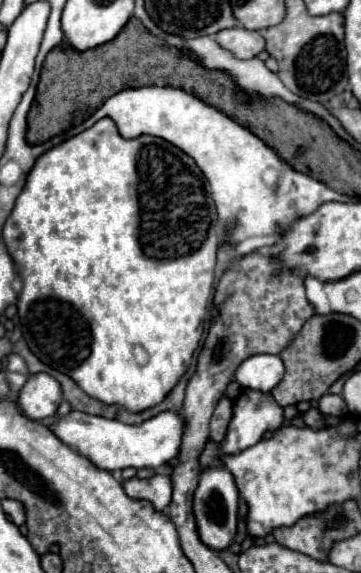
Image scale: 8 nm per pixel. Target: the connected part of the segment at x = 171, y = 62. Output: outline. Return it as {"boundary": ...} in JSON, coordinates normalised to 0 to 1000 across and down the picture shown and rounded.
{"boundary":[[[363,30],[357,40],[335,51],[335,58],[291,79],[241,86],[230,92],[186,79],[163,79],[147,89],[136,89],[114,120],[97,180],[86,183],[86,194],[75,201],[75,250],[114,253],[175,229],[169,215],[208,215],[208,211],[224,215],[235,201],[252,204],[307,166],[357,152],[380,155],[407,148],[490,152],[529,159],[573,183],[601,187],[612,197],[651,208],[662,218],[684,222],[723,246],[729,246],[729,218],[740,218],[729,204],[762,204],[762,197],[784,197],[784,190],[806,190],[801,180],[740,183],[740,197],[729,197],[729,176],[706,176],[701,187],[651,183],[651,173],[640,169],[640,141],[629,141],[618,127],[601,124],[579,127],[573,120],[557,117],[551,103],[535,99],[529,92],[496,92],[490,86],[457,82],[435,65],[424,65],[391,44],[391,37]]]}

